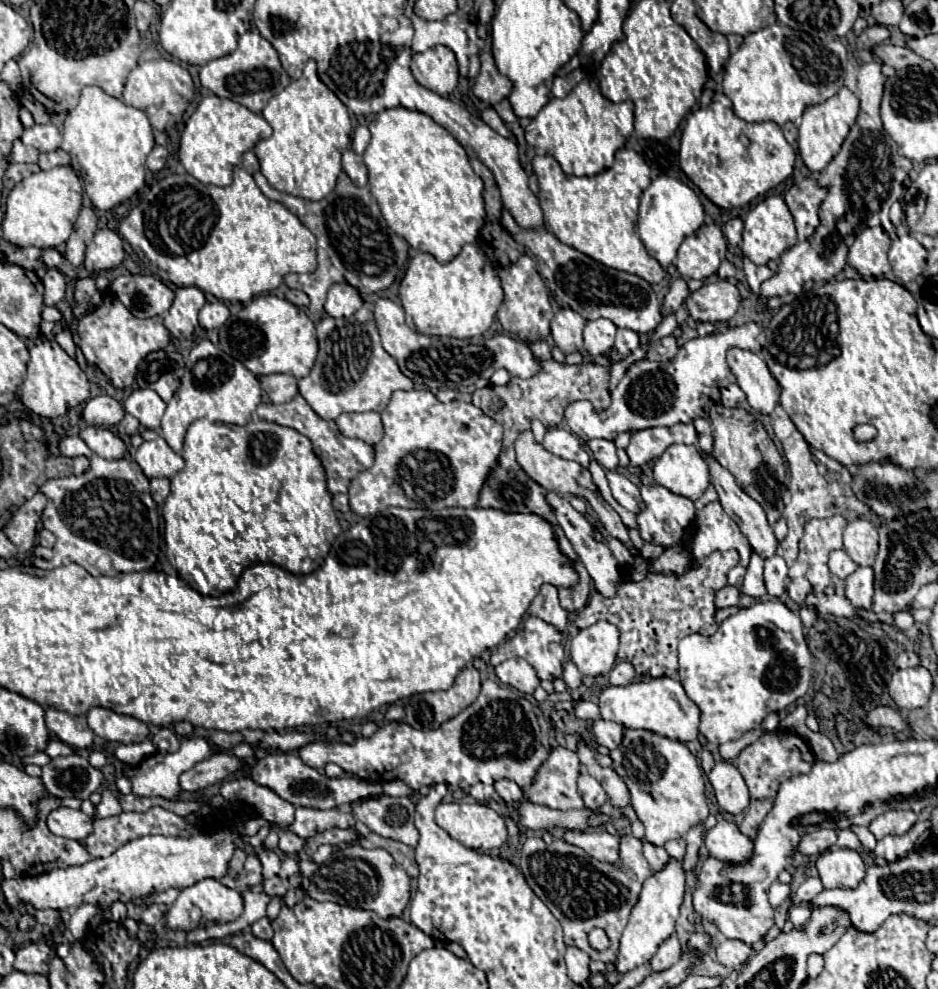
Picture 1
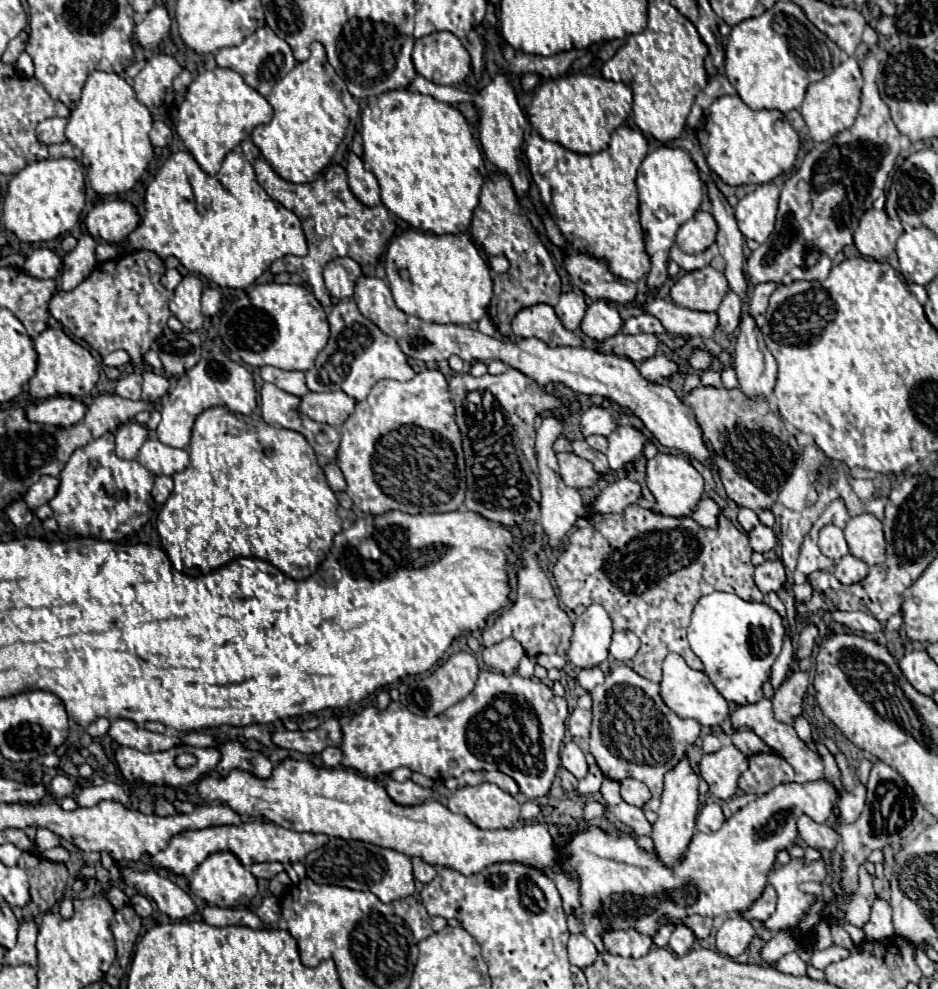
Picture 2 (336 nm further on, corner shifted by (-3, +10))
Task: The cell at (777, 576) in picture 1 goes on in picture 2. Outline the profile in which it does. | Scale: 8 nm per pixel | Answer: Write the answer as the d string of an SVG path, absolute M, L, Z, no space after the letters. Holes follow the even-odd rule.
M757 525L755 529L749 531L749 545L753 547L753 551L765 553L765 551L773 549L775 543L777 543L775 533L769 527L765 527L765 525Z

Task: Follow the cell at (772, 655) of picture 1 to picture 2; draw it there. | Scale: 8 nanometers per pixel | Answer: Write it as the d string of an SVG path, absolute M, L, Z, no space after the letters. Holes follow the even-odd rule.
M715 591L697 601L687 631L691 649L705 665L703 671L717 685L719 693L737 705L761 701L761 685L781 653L783 635L781 617L767 603L751 603L723 591Z

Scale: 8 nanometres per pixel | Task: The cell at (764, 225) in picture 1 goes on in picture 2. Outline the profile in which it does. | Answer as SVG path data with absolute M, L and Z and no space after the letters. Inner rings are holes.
M773 183L757 185L753 193L739 199L735 207L735 219L741 233L747 239L763 243L771 235L775 225L777 201L779 201L779 187Z

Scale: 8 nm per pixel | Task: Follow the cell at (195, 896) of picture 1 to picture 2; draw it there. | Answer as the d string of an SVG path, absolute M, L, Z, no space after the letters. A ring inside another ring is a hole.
M221 851L209 855L197 869L191 879L191 893L199 899L203 899L209 905L217 907L239 907L249 905L249 901L257 893L257 879L241 865L241 861L231 851Z

